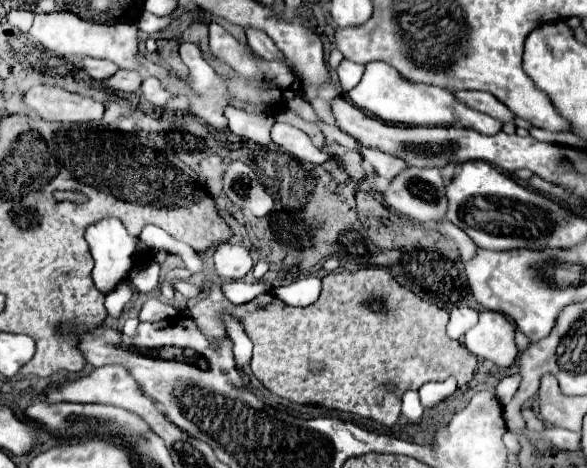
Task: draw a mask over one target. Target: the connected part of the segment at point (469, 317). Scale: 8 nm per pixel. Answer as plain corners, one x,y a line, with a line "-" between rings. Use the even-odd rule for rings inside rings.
457,306
451,310
451,320
449,320
449,326
447,326
447,334
455,340
461,340
465,336
465,332
469,328
475,326
477,322
477,310
469,308
469,306

